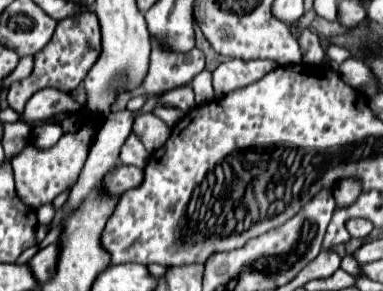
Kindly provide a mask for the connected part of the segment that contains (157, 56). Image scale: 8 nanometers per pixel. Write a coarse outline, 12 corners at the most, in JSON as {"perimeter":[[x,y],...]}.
{"perimeter":[[151,40],[145,82],[119,94],[111,111],[137,94],[161,94],[189,84],[205,68],[199,48],[171,54]]}

